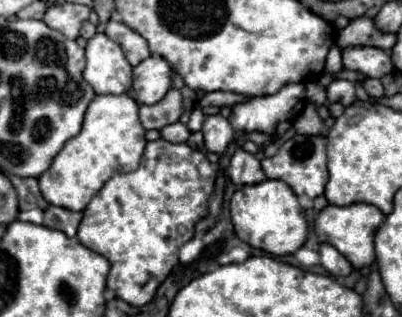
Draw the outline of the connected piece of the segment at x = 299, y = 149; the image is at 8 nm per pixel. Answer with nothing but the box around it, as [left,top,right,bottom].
[261,135,329,197]

